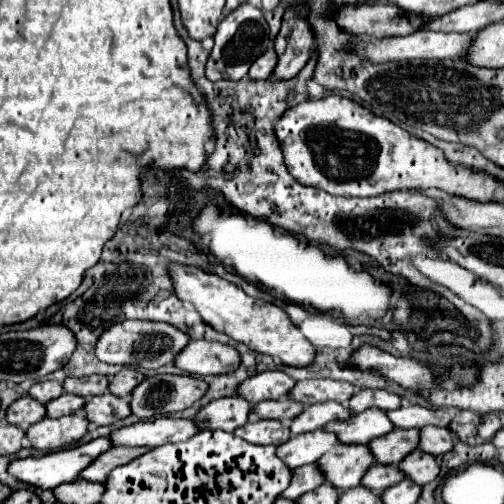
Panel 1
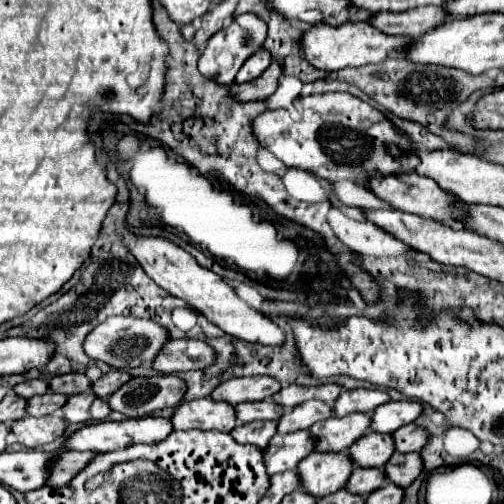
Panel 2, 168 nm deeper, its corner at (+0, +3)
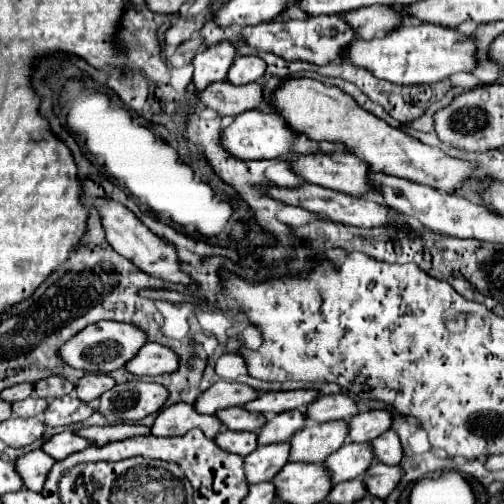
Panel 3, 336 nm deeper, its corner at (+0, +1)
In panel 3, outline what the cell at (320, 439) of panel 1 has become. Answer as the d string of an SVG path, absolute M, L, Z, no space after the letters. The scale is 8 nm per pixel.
M288 443L264 445L244 457L244 475L248 483L270 481L288 463Z

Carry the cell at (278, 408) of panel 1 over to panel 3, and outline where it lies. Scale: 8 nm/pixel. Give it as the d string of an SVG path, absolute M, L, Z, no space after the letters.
M228 407L214 413L220 423L230 431L260 431L260 425L266 423L264 415L244 411L244 407Z

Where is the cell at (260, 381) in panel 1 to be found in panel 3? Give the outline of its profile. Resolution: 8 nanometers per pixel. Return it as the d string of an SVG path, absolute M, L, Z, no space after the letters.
M220 379L214 385L210 385L204 393L200 393L200 397L194 401L194 409L198 413L212 415L226 407L236 407L236 405L242 407L254 397L256 397L256 391L250 389L248 385Z

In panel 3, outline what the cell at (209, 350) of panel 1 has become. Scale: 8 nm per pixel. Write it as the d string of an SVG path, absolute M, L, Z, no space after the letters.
M146 343L124 369L136 377L174 373L178 369L178 355L160 343Z

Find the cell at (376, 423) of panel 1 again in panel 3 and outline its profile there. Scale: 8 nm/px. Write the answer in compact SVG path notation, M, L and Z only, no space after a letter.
M344 421L308 425L292 435L288 461L324 463L324 459L346 441L346 435L348 427L344 427Z

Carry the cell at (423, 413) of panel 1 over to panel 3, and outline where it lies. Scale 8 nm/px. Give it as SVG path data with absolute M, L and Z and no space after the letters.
M366 411L358 413L348 421L348 439L354 443L364 443L368 439L376 439L390 429L392 417L388 411Z

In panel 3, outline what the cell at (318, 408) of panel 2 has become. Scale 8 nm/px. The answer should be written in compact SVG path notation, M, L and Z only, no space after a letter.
M284 411L272 417L260 431L258 431L258 445L282 443L288 441L302 425L306 423L302 411Z

